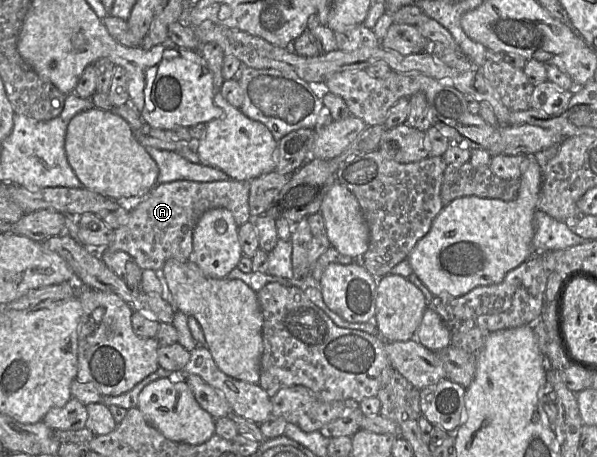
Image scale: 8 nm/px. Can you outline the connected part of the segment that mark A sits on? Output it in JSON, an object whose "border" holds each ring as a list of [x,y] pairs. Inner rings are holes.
{"border":[[[176,180],[168,183],[161,183],[157,184],[152,191],[144,197],[144,199],[134,208],[130,211],[129,219],[128,221],[115,229],[115,236],[111,243],[109,243],[107,246],[97,246],[98,248],[105,248],[107,251],[124,251],[127,252],[131,257],[134,258],[137,265],[142,269],[150,269],[154,271],[161,271],[163,268],[165,262],[169,259],[176,259],[180,262],[186,262],[190,260],[190,255],[193,250],[193,231],[194,228],[199,221],[200,217],[208,210],[213,208],[226,208],[233,214],[236,223],[238,226],[250,221],[250,208],[249,208],[249,194],[250,194],[250,180],[218,180],[218,181],[211,181],[211,182],[199,182],[199,181],[191,181],[191,180]]]}

